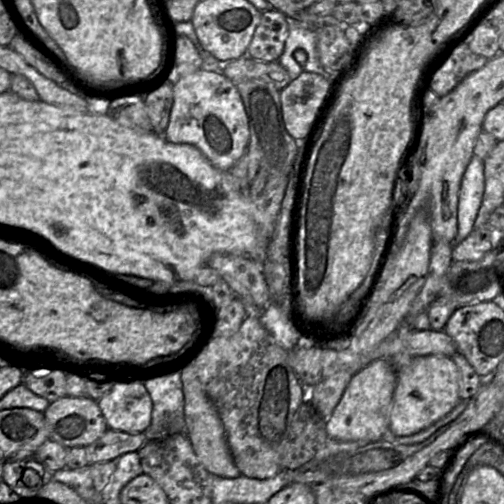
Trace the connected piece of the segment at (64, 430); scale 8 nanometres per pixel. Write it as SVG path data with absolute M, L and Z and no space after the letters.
M90 397L59 398L43 413L49 439L66 448L86 447L109 429L98 402Z

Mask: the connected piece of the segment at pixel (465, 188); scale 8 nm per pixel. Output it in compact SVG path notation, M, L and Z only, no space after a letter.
M473 155L461 180L458 200L458 231L452 242L454 246L462 242L474 229L474 222L479 212L485 189L484 163L479 157Z

